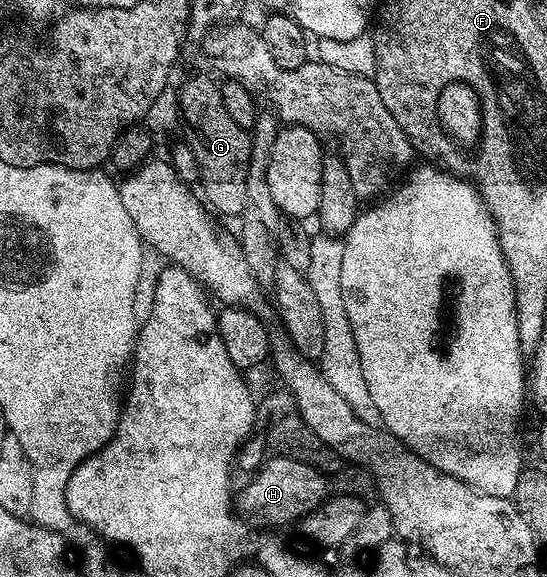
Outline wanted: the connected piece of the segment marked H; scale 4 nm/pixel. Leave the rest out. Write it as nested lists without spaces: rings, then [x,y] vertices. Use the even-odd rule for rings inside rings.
[[[270,456],[235,497],[235,505],[246,518],[258,517],[261,521],[270,521],[281,525],[284,521],[296,522],[305,517],[327,496],[325,490],[326,474],[302,461],[290,457]]]

